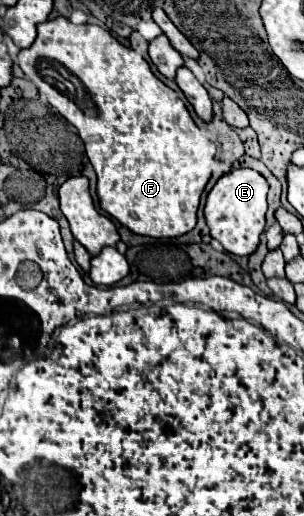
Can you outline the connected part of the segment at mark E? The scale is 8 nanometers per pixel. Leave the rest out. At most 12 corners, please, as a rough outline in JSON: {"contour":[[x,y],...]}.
{"contour":[[230,170],[206,198],[210,236],[250,256],[266,226],[264,176]]}

